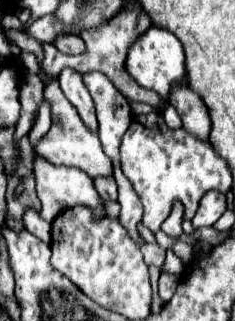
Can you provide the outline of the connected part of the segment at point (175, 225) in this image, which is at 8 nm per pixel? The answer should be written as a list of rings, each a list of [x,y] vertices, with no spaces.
[[[174,202],[170,216],[162,224],[162,230],[168,236],[180,236],[182,234],[182,220],[184,220],[184,206],[182,206],[182,202]]]

